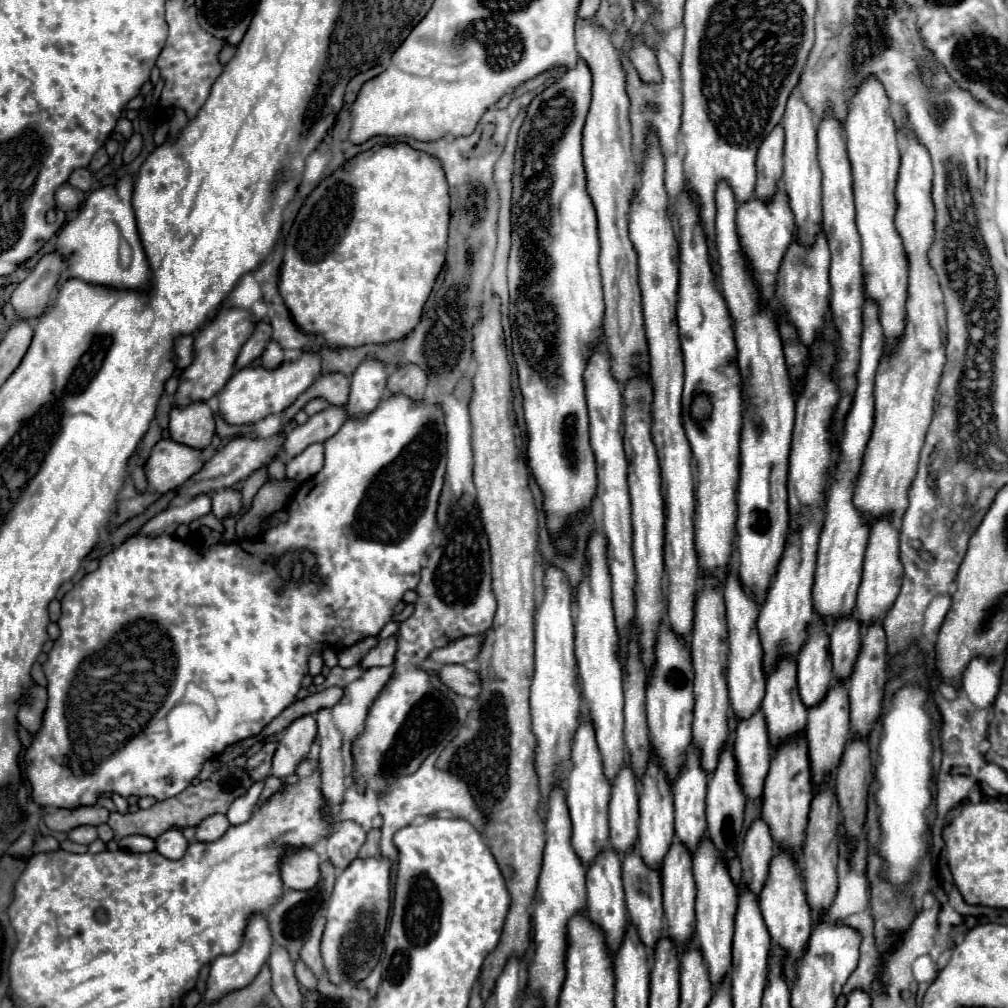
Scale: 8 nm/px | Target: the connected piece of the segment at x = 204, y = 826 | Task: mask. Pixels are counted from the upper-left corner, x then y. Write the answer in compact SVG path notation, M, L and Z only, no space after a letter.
M224 814L208 816L206 820L202 820L202 824L198 824L198 828L196 828L196 840L198 842L216 842L218 838L224 836L228 826L230 824L228 824Z

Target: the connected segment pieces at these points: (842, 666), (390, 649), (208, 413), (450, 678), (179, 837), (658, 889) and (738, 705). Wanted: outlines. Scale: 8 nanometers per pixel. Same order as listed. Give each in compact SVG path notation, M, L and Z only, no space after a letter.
M854 616L834 620L830 628L830 658L832 658L834 678L838 682L846 682L852 676L854 660L860 648L860 636L862 636L862 626Z
M390 636L386 640L380 640L376 648L372 648L364 660L360 662L364 668L372 666L392 666L394 664L394 654L396 654L396 636Z
M190 402L186 406L172 406L170 436L192 448L206 448L214 436L214 412L208 402Z
M452 664L452 666L442 666L438 670L438 676L442 684L446 684L452 692L470 696L470 698L478 696L478 672L462 664Z
M172 828L170 832L164 832L164 834L158 836L158 840L156 840L156 850L158 850L162 856L170 858L170 860L182 858L184 852L186 852L186 848L188 848L188 840L184 838L182 830L176 830L176 828Z
M630 850L622 858L622 880L624 880L624 892L626 892L626 906L630 922L634 924L638 938L642 944L650 950L658 944L658 940L664 936L664 910L662 910L662 884L660 884L660 872L650 870L636 850Z
M734 572L724 582L724 600L726 600L726 624L728 624L728 696L732 714L736 720L748 720L752 714L758 712L762 704L762 696L766 690L766 676L762 670L762 646L756 630L758 620L758 606L750 596L746 596L746 590L742 584L738 584L738 578Z

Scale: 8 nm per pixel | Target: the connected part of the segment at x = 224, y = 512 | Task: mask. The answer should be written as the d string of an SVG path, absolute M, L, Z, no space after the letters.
M236 488L214 490L214 492L210 492L210 498L212 498L212 512L220 520L224 516L230 516L232 508L234 508L234 514L238 514L242 510L242 494Z

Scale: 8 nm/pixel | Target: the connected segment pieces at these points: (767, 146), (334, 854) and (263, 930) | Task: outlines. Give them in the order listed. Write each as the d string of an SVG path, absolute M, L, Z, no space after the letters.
M780 126L774 128L762 142L756 158L758 180L754 196L758 200L770 200L780 186L782 180L782 152L784 152L784 130Z
M352 820L338 822L334 826L334 832L328 836L326 854L330 862L338 870L342 870L358 856L358 850L364 844L364 840L366 840L366 830L358 822Z
M262 912L260 914L252 914L248 918L248 924L246 924L240 948L234 954L218 956L212 962L210 976L208 976L208 982L206 982L206 996L204 996L204 1000L206 1002L218 1000L218 996L222 996L222 992L232 992L234 988L244 988L246 984L250 984L250 980L254 980L254 976L260 972L260 968L268 960L270 948L272 948L272 934L270 934L270 926L268 926L266 914L262 914Z

